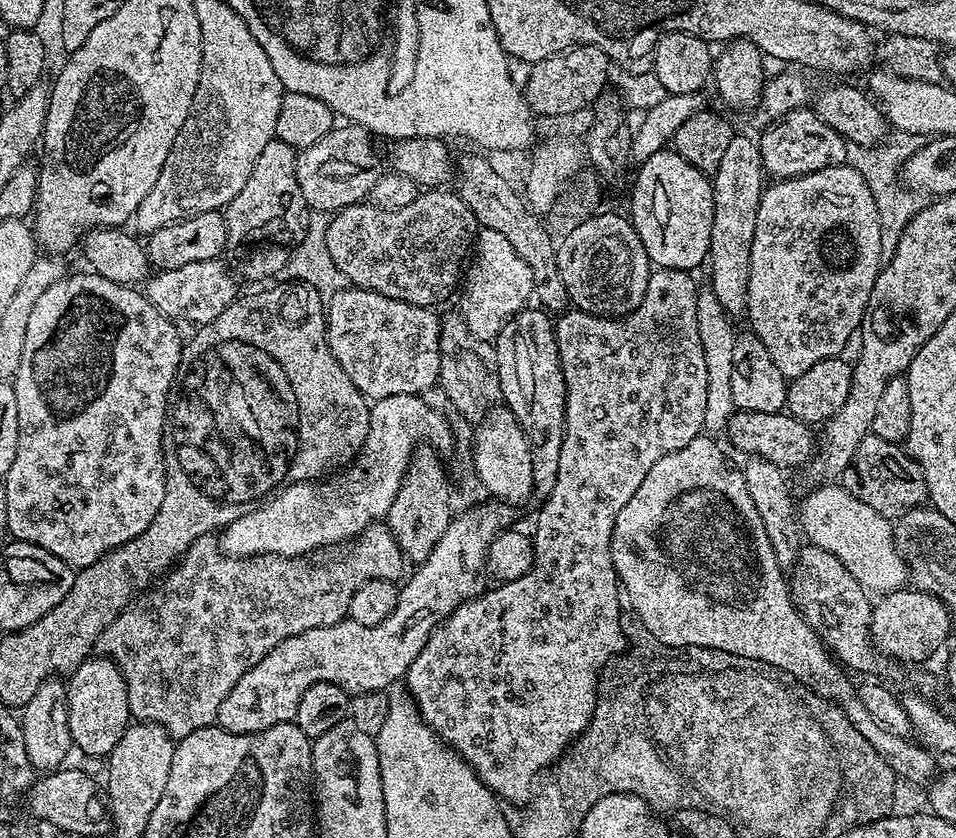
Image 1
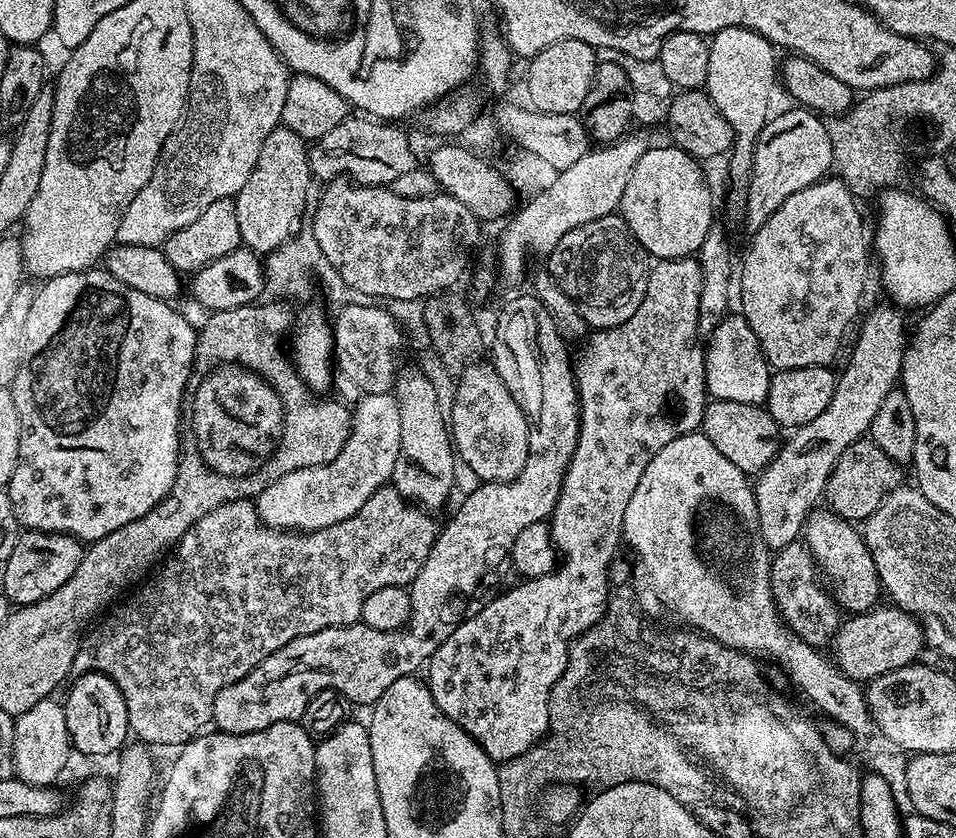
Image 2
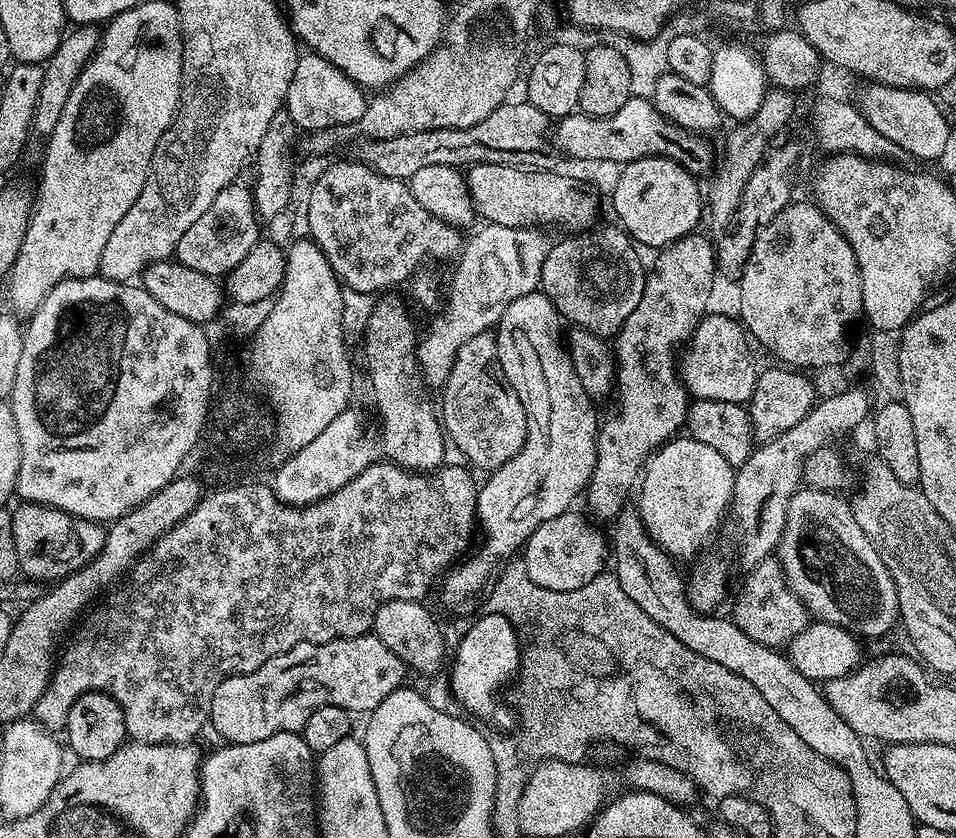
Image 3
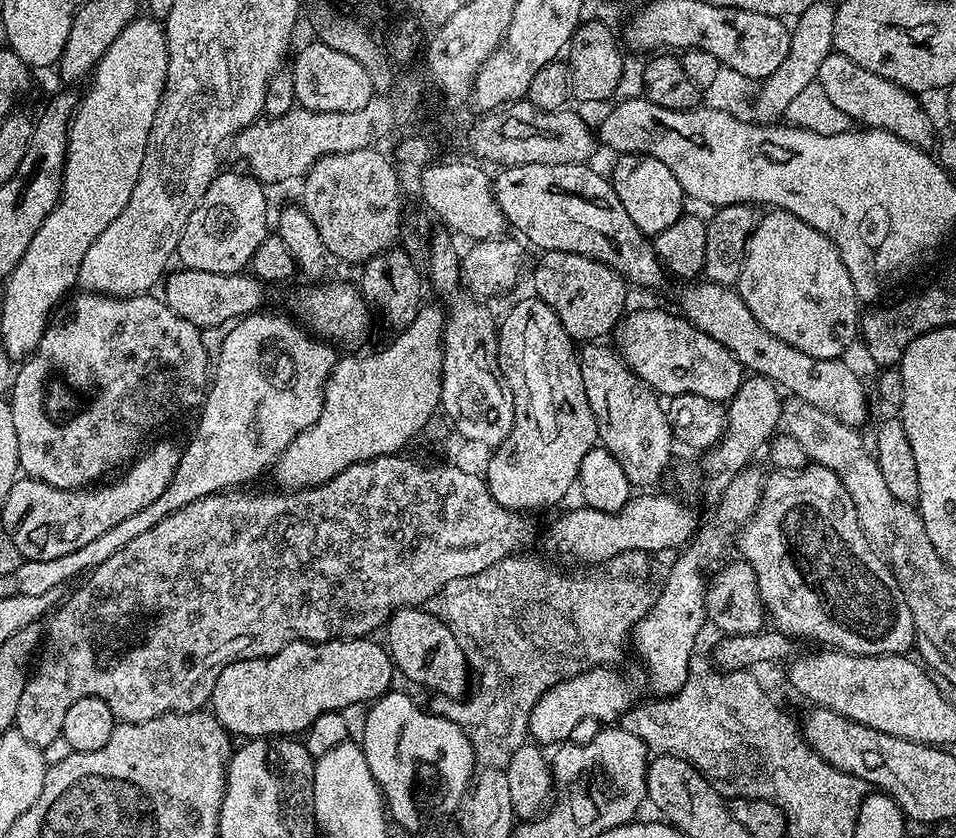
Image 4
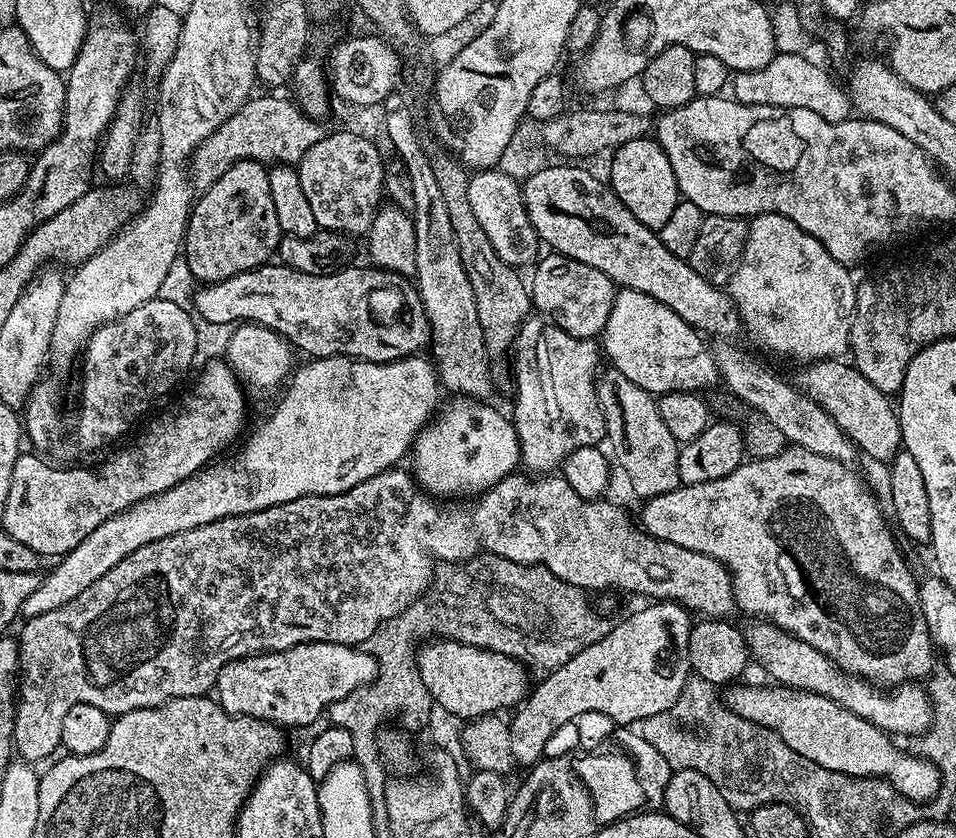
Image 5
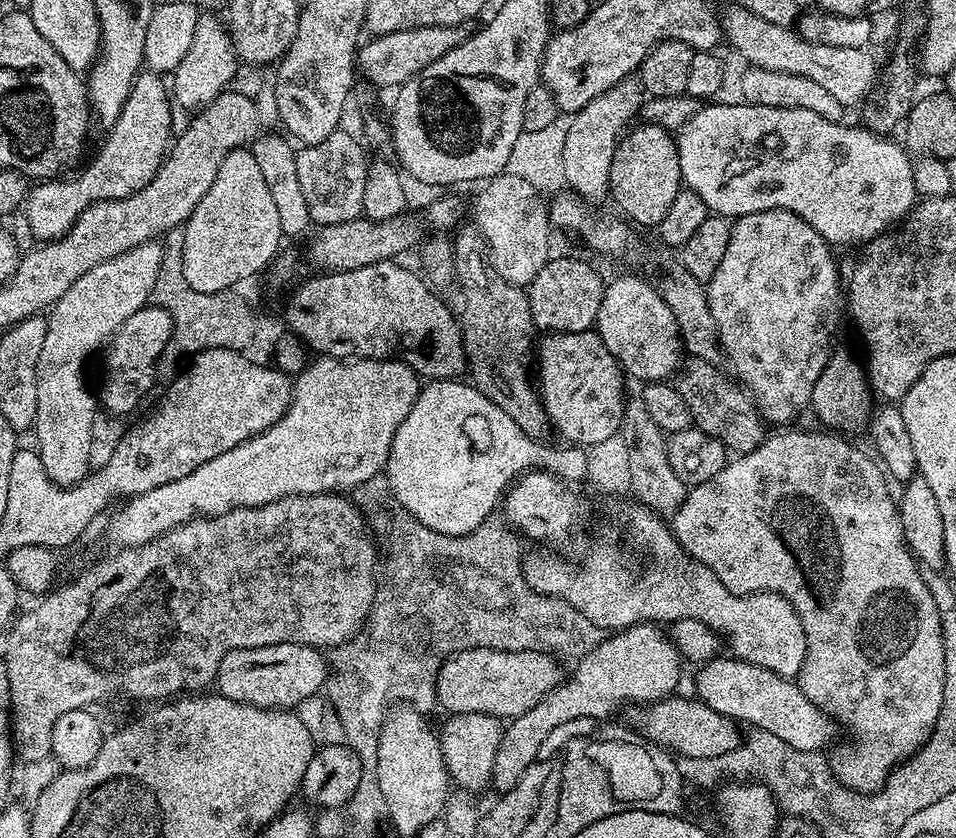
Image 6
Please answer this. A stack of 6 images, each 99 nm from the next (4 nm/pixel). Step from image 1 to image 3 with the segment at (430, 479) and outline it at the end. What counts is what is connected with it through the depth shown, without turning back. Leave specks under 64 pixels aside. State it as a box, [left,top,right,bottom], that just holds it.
[362,294,446,474]

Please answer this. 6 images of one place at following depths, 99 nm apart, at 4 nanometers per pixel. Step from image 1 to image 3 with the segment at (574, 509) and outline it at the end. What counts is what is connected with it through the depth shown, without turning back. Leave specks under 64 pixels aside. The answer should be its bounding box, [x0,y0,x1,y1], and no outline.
[450,231,718,730]

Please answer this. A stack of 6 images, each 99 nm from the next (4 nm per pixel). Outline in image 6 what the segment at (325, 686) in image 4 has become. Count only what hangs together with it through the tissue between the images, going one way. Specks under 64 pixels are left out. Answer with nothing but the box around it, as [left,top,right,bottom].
[214,644,330,709]

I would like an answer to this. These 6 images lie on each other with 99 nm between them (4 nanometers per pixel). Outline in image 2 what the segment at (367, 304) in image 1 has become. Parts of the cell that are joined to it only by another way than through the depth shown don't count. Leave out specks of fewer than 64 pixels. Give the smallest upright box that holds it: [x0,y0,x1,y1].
[332,302,406,394]

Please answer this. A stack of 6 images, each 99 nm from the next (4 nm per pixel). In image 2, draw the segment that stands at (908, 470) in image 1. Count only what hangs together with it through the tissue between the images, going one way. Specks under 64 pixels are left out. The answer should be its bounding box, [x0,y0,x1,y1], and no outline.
[824,438,905,522]

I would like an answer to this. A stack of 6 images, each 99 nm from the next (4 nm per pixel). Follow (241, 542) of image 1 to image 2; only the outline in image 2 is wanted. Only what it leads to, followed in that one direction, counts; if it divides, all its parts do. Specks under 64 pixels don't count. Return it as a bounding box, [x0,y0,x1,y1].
[255,392,400,532]

